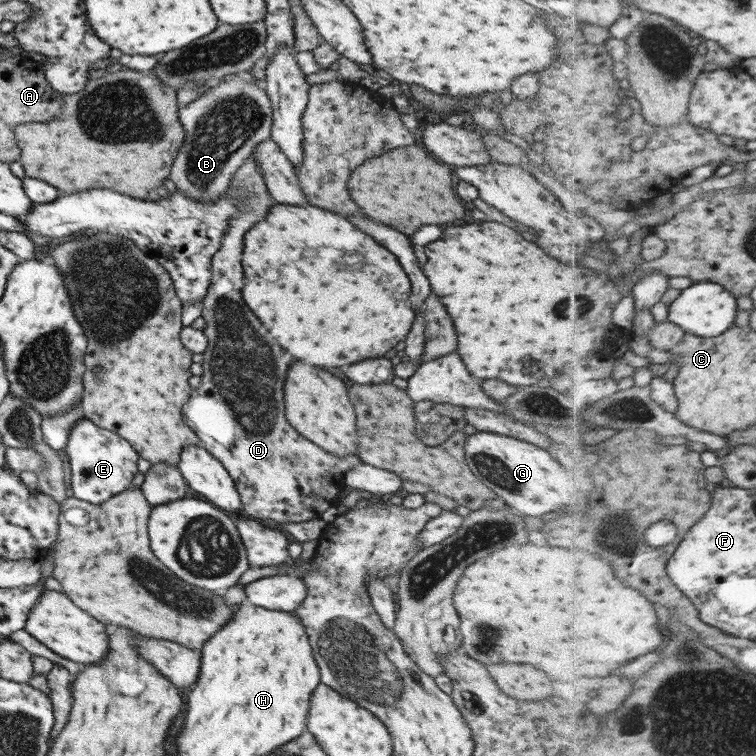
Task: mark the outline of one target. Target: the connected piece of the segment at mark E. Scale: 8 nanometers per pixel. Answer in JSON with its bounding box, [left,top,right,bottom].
[66,417,139,505]

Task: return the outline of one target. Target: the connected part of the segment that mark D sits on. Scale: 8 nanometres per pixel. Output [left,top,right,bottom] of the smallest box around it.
[182,155,362,529]

